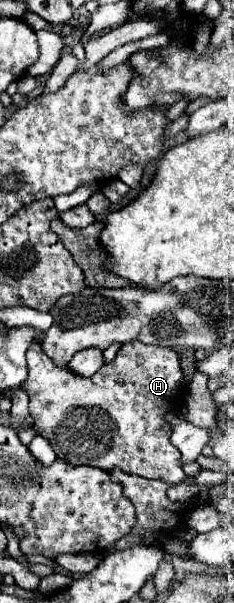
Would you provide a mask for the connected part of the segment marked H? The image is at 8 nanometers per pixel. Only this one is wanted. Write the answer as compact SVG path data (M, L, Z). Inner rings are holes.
M141 342L125 344L111 364L101 366L93 378L77 378L69 374L69 368L57 368L43 354L41 344L33 344L27 352L29 376L19 386L29 392L29 414L37 434L47 438L57 456L73 466L97 466L103 470L121 468L127 474L137 474L151 480L163 480L169 484L179 484L187 480L177 456L177 448L171 444L171 426L167 422L167 412L177 410L177 398L181 394L183 370L179 364L179 354L173 348L145 346Z

